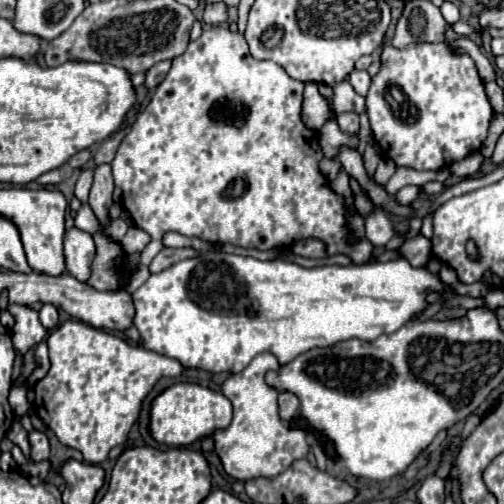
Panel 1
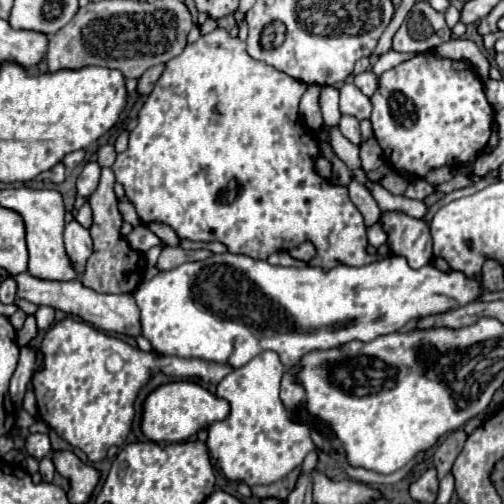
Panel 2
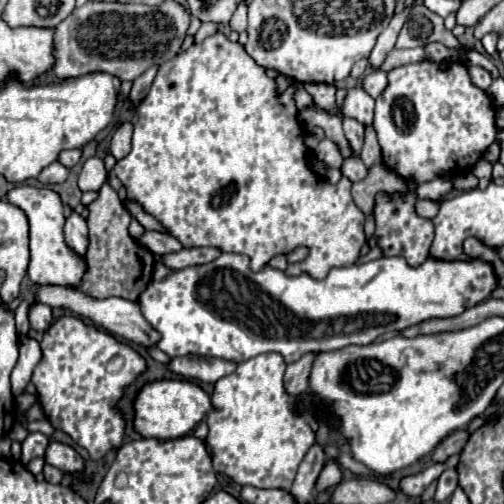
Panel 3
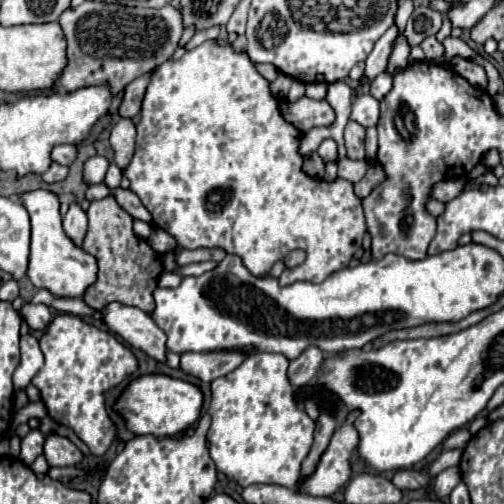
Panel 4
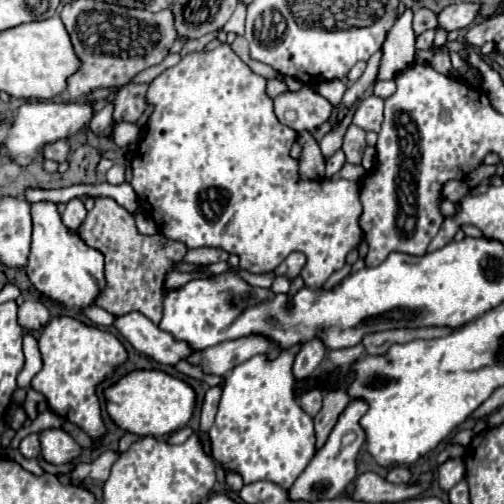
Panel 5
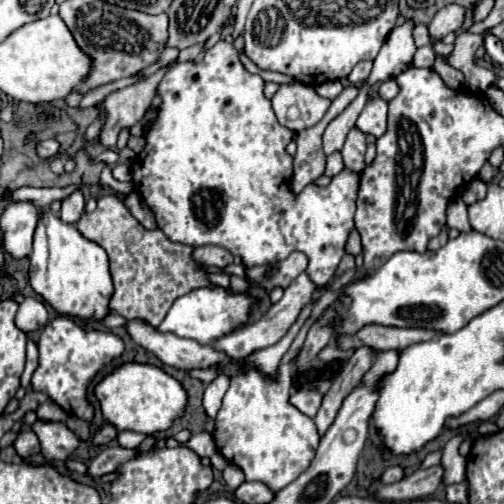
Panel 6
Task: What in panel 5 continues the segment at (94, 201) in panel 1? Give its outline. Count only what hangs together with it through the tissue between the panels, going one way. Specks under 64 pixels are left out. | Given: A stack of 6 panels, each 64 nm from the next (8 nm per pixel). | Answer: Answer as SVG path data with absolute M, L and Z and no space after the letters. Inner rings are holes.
M96 198L94 208L78 228L78 234L88 246L100 250L106 260L106 290L98 296L96 306L112 312L114 316L124 316L124 312L142 312L148 320L158 324L162 320L164 294L168 292L164 288L166 276L174 270L174 264L184 262L188 248L164 238L160 232L152 236L140 234L134 224L134 216L112 198Z

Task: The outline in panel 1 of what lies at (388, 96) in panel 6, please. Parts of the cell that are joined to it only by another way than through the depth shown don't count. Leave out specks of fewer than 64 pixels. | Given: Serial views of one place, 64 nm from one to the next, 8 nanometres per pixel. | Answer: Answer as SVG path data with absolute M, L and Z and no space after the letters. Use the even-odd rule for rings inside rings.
M352 70L348 80L350 80L350 84L354 86L354 90L356 90L358 94L362 94L362 96L366 96L366 94L368 94L368 88L370 88L370 84L372 84L372 78L370 78L370 74L368 74L368 72Z

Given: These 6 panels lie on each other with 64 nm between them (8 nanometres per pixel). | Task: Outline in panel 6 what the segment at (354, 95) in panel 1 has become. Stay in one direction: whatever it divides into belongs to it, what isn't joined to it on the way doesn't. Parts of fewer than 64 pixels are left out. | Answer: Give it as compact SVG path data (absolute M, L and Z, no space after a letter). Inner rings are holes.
M376 98L366 102L366 108L356 120L356 128L360 128L364 134L380 138L384 136L384 128L388 126L386 122L388 122L388 104L382 98Z

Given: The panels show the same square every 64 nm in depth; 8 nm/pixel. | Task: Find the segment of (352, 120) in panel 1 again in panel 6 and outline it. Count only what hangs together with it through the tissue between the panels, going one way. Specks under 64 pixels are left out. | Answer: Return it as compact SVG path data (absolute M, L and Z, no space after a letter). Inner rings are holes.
M352 128L344 148L342 148L342 158L344 158L344 166L348 170L354 172L362 172L366 162L364 162L364 154L366 154L366 134L360 132L358 128Z

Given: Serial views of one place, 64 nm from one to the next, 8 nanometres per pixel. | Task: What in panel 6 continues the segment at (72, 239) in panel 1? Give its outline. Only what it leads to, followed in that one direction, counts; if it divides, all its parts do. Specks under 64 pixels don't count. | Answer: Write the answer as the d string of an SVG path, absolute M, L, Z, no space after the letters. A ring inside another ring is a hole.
M74 190L68 198L62 200L60 220L62 220L62 222L68 222L68 224L78 222L80 216L84 214L84 206L86 206L86 200L84 200L82 190Z

